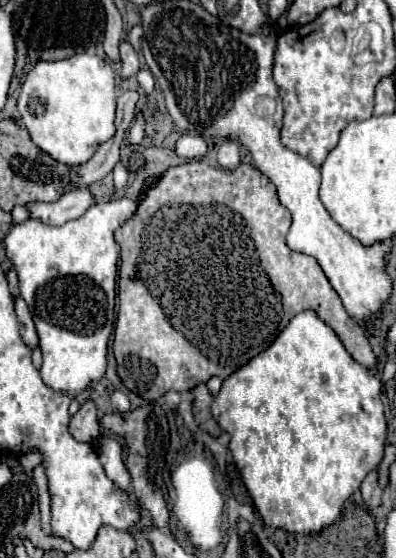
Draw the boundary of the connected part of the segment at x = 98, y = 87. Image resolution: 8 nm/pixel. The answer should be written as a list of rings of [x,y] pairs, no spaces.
[[[80,53],[62,61],[38,61],[26,75],[18,111],[32,141],[50,157],[70,167],[86,163],[114,133],[116,83],[110,63],[98,55]]]

